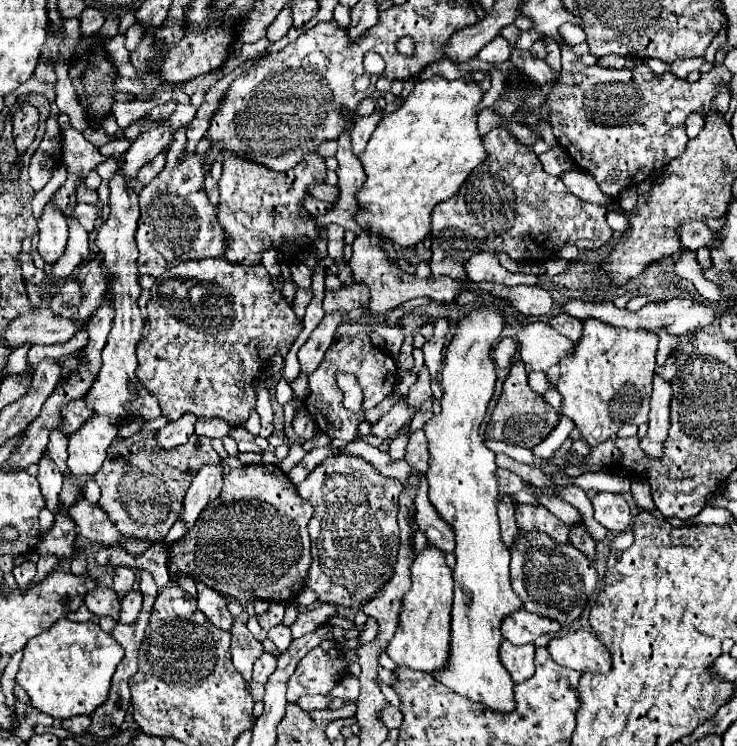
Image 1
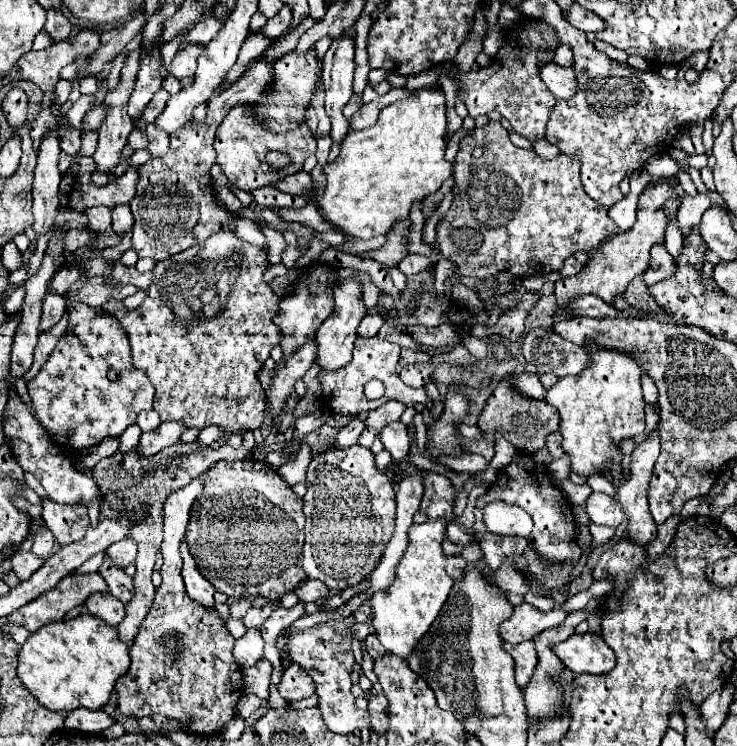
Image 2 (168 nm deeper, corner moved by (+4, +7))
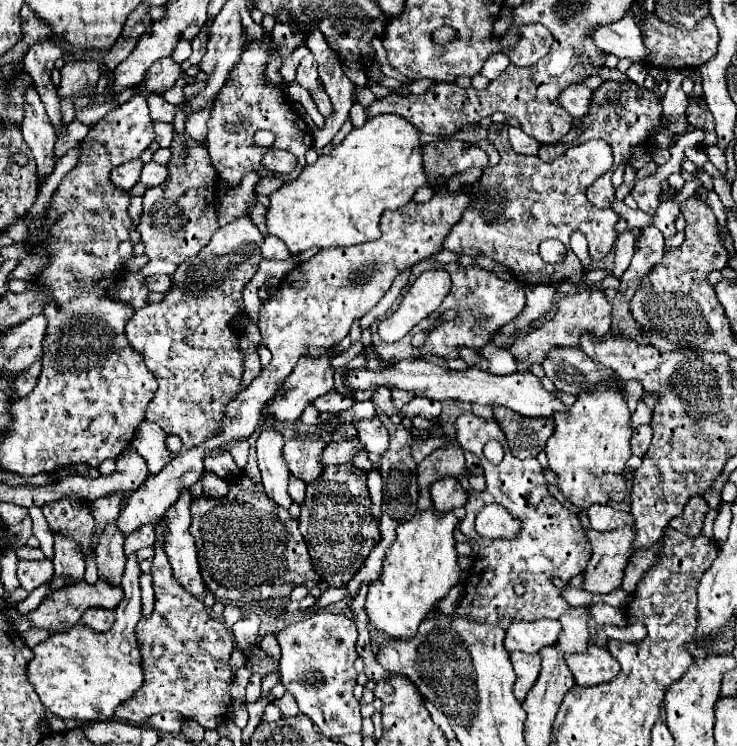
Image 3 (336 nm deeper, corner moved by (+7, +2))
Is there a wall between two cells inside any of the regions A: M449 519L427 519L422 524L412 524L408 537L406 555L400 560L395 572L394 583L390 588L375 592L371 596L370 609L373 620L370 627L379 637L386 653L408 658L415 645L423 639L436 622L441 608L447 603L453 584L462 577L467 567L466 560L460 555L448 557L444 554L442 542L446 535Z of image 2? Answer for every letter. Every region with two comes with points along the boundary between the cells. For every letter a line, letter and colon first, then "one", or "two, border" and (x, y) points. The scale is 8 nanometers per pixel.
A: one

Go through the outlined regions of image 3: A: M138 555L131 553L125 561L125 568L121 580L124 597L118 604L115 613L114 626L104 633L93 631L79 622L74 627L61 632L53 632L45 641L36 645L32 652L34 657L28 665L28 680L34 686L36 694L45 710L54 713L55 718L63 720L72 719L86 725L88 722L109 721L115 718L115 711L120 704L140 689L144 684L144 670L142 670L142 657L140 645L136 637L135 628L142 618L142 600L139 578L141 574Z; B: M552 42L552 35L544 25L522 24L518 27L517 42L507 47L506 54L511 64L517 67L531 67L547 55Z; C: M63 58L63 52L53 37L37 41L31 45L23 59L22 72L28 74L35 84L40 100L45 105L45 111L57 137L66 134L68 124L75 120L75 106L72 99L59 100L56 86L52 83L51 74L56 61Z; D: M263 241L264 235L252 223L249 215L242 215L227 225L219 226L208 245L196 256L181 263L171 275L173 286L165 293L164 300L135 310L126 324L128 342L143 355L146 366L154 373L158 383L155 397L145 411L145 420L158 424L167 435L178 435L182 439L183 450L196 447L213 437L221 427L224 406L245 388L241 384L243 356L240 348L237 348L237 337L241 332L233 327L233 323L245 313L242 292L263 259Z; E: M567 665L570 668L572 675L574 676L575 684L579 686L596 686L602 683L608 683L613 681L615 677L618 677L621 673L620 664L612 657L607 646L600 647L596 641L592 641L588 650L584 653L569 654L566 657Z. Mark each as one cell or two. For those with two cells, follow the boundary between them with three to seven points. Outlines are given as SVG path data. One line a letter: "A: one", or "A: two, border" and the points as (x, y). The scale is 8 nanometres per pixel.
A: one
B: one
C: two, border (61, 100), (59, 102), (60, 121), (66, 126)
D: one
E: one

